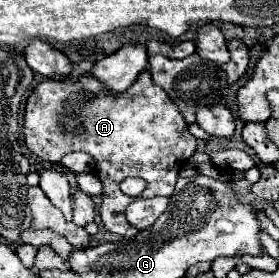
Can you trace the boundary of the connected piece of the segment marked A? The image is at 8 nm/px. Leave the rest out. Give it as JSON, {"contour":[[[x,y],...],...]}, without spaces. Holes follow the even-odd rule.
{"contour":[[[144,70],[140,74],[140,78],[126,92],[120,92],[120,94],[110,94],[102,86],[100,80],[96,80],[94,76],[88,76],[88,74],[78,76],[78,78],[68,76],[66,80],[44,80],[34,88],[34,92],[26,100],[22,132],[24,132],[24,144],[28,146],[28,150],[42,160],[58,162],[58,160],[62,160],[64,154],[74,152],[74,150],[86,152],[96,160],[96,176],[100,178],[100,182],[104,186],[102,204],[100,204],[100,220],[108,232],[120,234],[124,238],[136,236],[138,230],[134,226],[130,226],[124,216],[126,206],[129,206],[134,198],[120,192],[118,184],[128,176],[140,176],[148,182],[148,188],[144,190],[144,194],[138,197],[150,199],[152,196],[170,196],[174,190],[174,184],[178,180],[180,166],[186,164],[188,158],[196,152],[196,138],[188,132],[188,124],[184,122],[184,118],[180,118],[180,112],[176,110],[176,104],[172,104],[168,94],[164,94],[164,90],[160,90],[160,86],[156,86],[152,82],[148,70]],[[60,114],[80,116],[82,130],[78,132],[78,136],[70,134],[70,132],[62,132],[60,122],[58,122]]]}

